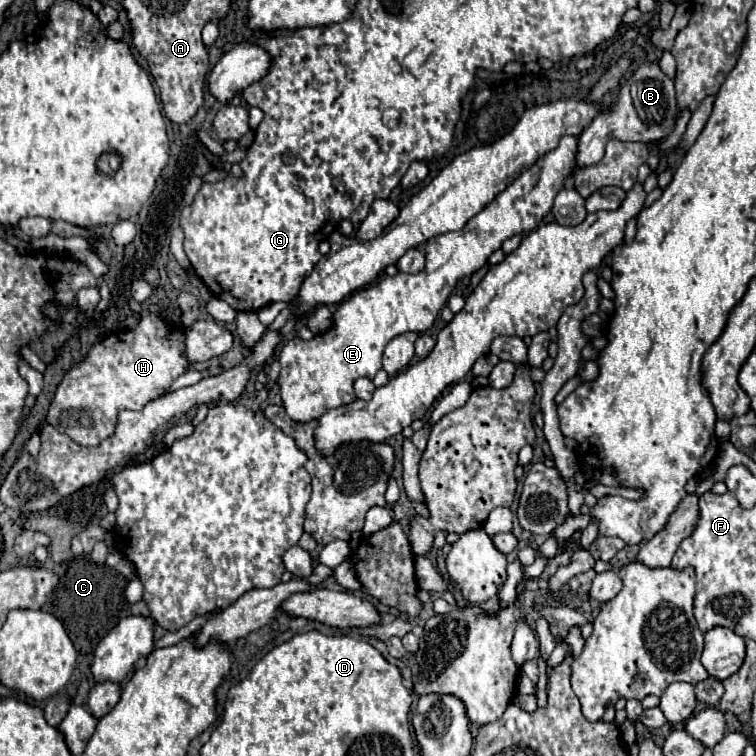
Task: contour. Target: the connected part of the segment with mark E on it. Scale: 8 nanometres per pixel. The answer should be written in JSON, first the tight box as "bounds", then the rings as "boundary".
{"bounds":[278,137,578,423],"boundary":[[[562,137],[554,151],[546,153],[528,167],[506,191],[474,215],[462,231],[428,239],[426,267],[420,273],[378,277],[378,281],[352,293],[338,305],[334,313],[334,327],[328,333],[316,335],[310,341],[288,341],[278,357],[282,365],[278,379],[280,399],[288,417],[296,423],[308,423],[324,415],[328,409],[352,403],[356,399],[356,395],[352,395],[352,383],[358,377],[374,379],[374,375],[382,369],[384,347],[394,337],[408,331],[420,333],[430,329],[460,277],[472,275],[484,267],[488,257],[498,251],[508,237],[524,231],[528,233],[538,227],[544,215],[552,209],[554,197],[574,171],[576,143],[578,137]]]}

